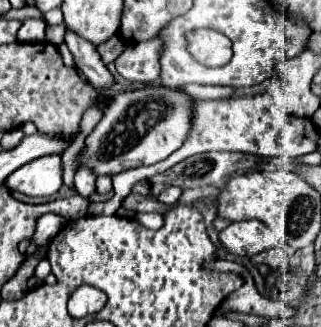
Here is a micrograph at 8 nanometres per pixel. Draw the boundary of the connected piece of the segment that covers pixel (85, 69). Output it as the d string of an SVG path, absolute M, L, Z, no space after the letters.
M66 27L64 33L64 43L68 45L70 53L74 55L76 67L84 73L84 77L88 79L88 83L94 89L102 89L102 87L110 87L114 83L114 77L110 75L110 71L106 69L106 65L102 63L96 45L92 45L90 41L78 37L72 29Z

